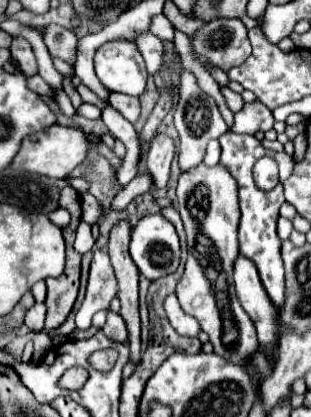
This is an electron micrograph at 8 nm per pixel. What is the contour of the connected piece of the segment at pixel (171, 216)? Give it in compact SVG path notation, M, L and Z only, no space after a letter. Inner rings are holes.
M168 207L168 209L160 209L160 213L162 213L162 217L166 217L170 223L174 223L174 227L176 227L176 231L178 231L178 237L180 237L180 243L182 243L182 247L184 247L186 237L184 237L184 227L182 227L182 221L180 221L178 211L172 209L172 207Z

